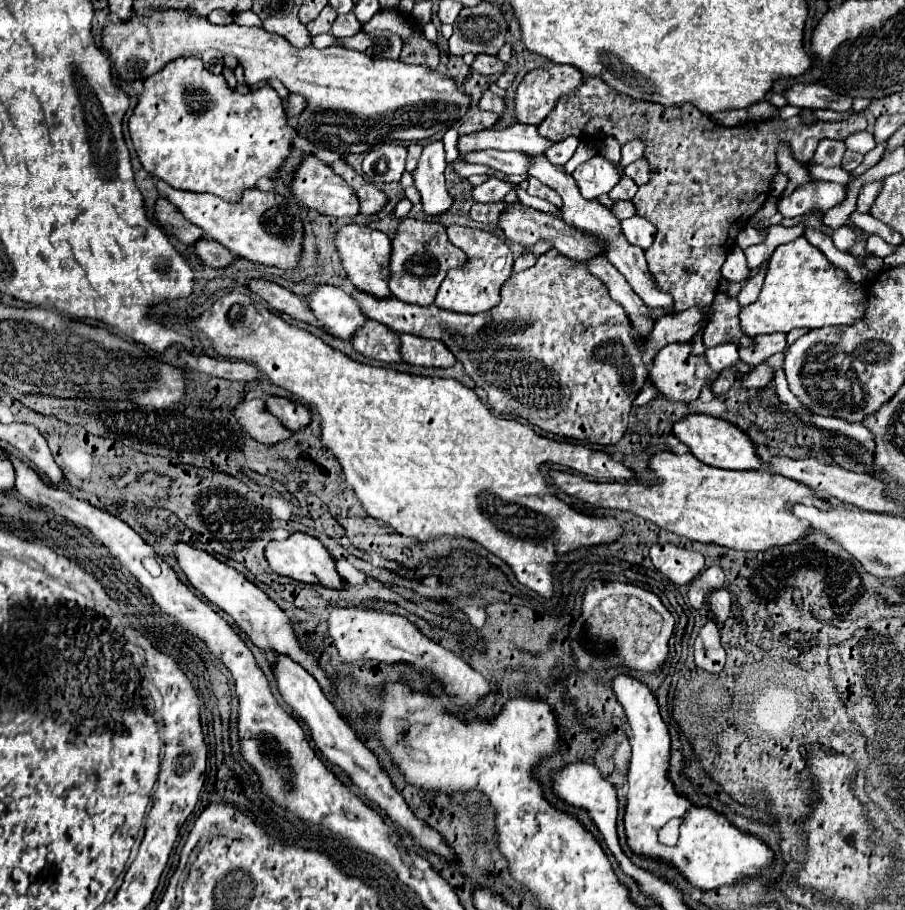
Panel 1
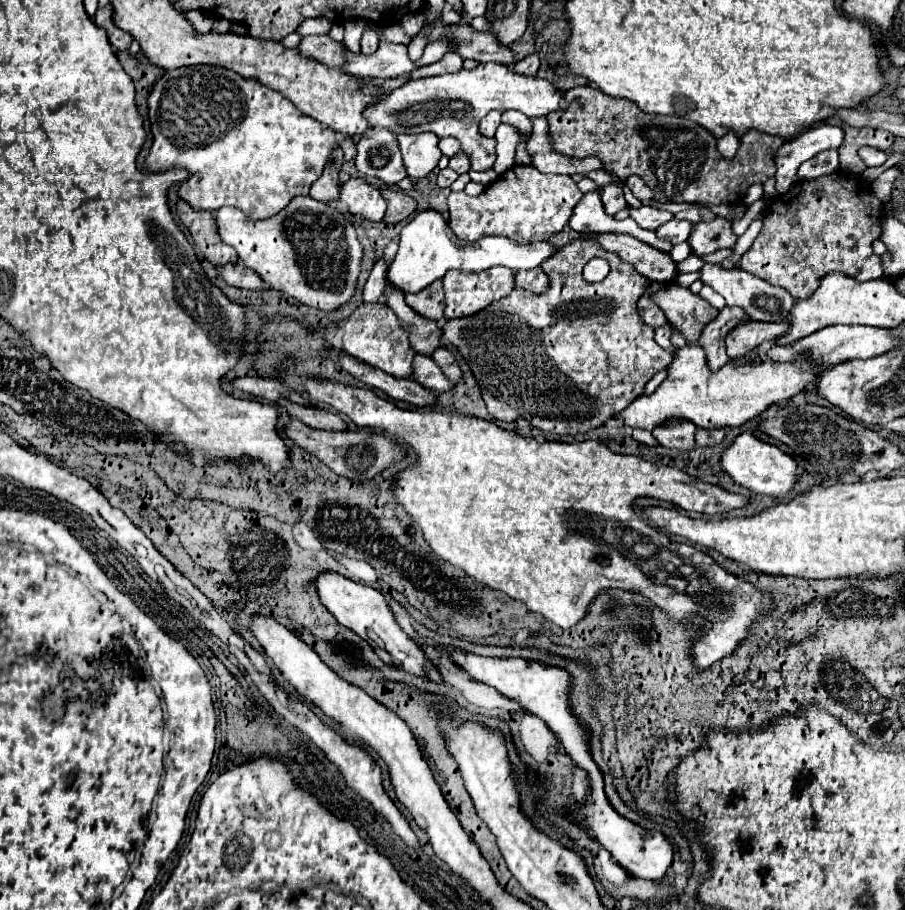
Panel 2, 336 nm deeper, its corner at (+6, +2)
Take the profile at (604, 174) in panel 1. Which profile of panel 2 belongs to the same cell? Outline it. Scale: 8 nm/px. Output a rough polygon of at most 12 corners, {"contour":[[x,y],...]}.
{"contour":[[600,190],[584,194],[568,226],[574,232],[626,232],[658,250],[672,244],[634,220],[616,220],[602,206]]}

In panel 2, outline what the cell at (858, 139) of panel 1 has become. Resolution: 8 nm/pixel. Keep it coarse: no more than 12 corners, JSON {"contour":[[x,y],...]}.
{"contour":[[862,146],[858,150],[866,166],[882,166],[886,152]]}

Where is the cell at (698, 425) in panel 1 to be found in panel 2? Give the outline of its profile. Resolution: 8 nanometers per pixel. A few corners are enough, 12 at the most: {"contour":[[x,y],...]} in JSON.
{"contour":[[752,430],[720,456],[722,470],[752,492],[782,498],[798,464]]}

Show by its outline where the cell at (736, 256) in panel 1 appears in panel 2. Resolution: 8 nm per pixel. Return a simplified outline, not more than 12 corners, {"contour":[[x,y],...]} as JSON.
{"contour":[[704,264],[700,280],[752,320],[784,322],[794,298],[742,268]]}

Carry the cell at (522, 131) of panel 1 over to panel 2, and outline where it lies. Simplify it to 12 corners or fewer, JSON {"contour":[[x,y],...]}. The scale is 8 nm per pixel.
{"contour":[[400,134],[406,172],[432,172],[442,156],[436,134]]}

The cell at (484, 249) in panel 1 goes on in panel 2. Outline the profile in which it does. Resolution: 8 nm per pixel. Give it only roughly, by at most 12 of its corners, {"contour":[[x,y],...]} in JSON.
{"contour":[[504,266],[449,270],[444,318],[472,316],[514,288]]}

